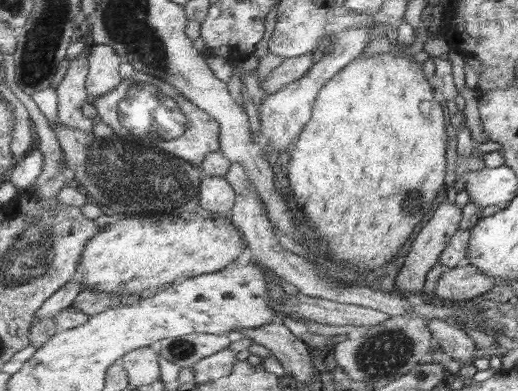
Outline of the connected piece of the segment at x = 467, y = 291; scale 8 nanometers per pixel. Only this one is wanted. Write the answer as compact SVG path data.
M465 265L450 269L443 273L437 281L434 293L444 299L456 302L470 301L488 293L496 286L496 278L492 278L474 265Z

